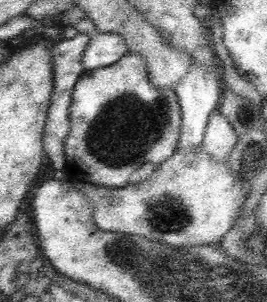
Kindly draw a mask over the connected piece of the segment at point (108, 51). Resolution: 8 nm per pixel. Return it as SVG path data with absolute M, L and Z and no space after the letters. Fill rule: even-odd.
M99 32L89 37L88 46L81 56L81 63L86 71L96 70L114 64L127 51L125 38L119 34Z

